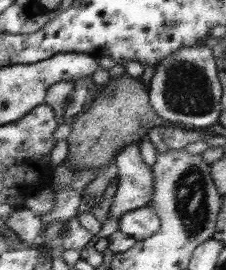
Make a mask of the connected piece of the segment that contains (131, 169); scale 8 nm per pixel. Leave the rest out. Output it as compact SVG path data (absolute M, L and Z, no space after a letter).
M139 143L124 147L119 154L114 155L114 163L118 167L119 179L108 223L102 227L102 238L107 238L114 231L114 219L124 212L146 207L153 188L153 171L140 156Z

